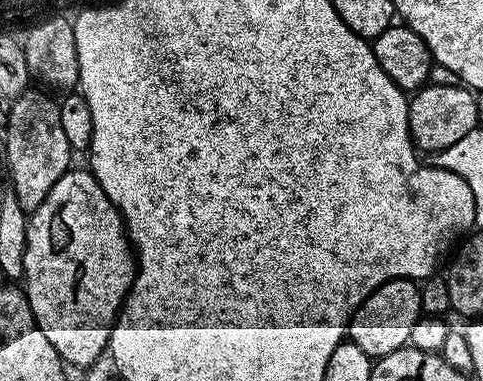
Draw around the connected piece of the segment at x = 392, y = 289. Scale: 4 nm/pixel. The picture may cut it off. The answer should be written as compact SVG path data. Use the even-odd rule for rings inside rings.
M393 278L374 291L350 319L348 338L371 360L377 360L396 352L410 341L412 324L422 314L422 291L417 281L409 278Z

